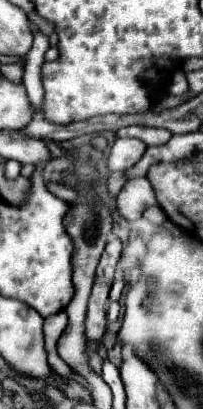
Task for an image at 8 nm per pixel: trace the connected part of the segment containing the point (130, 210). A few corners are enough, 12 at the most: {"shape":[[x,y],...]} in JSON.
{"shape":[[147,177],[129,179],[117,197],[127,221],[157,205]]}

